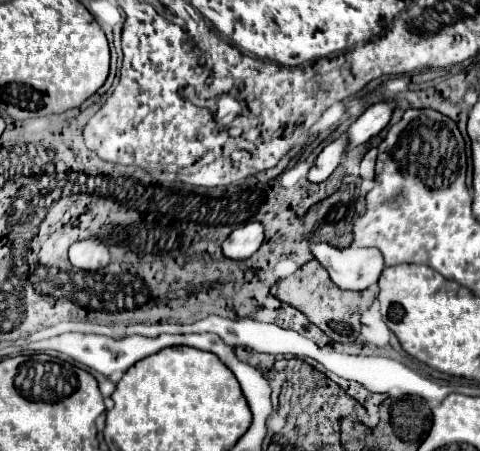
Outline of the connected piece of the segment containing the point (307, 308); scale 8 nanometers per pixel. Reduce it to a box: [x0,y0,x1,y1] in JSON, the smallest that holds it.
[271,259,373,343]

